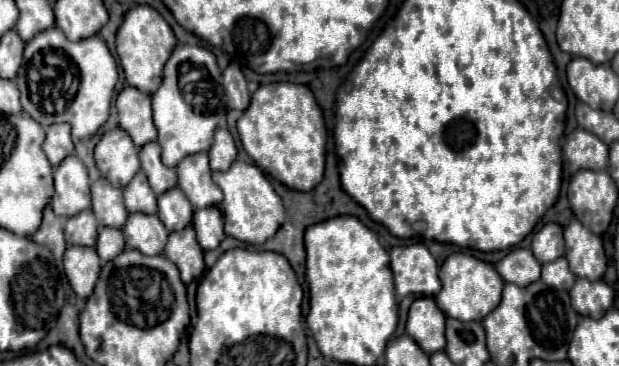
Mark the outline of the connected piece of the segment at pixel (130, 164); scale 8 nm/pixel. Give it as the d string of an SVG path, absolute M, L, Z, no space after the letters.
M115 127L105 133L95 147L97 169L111 181L111 185L125 187L139 171L139 155L131 137Z

